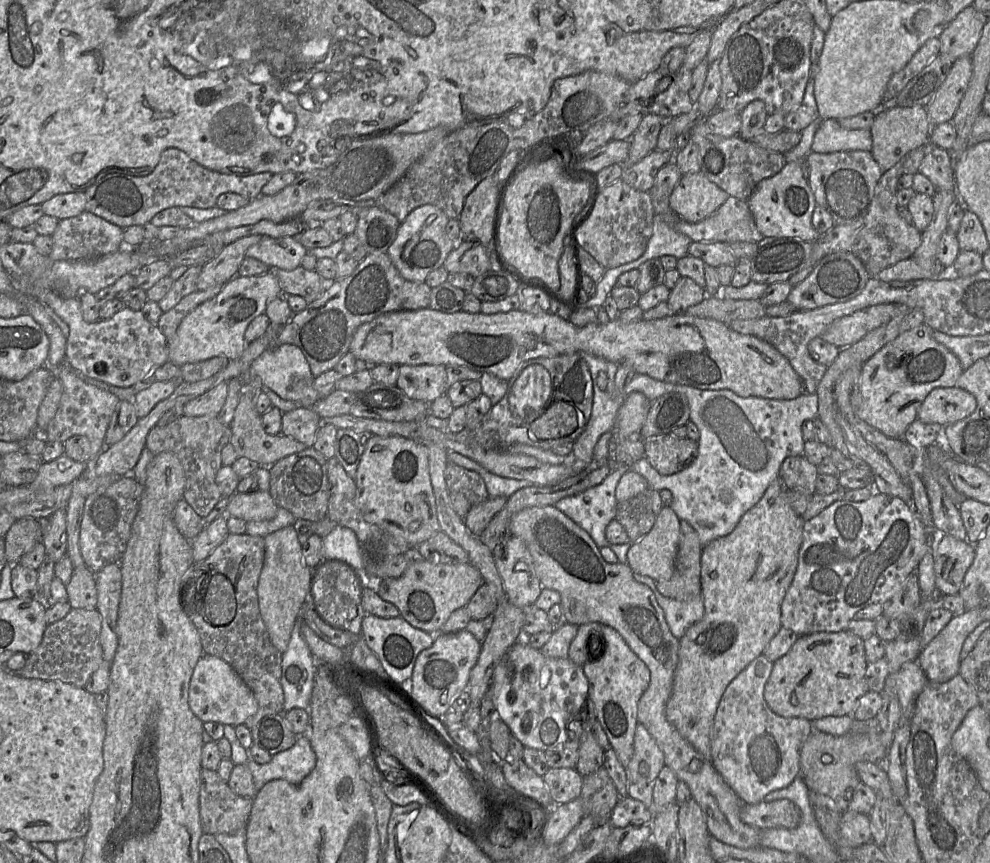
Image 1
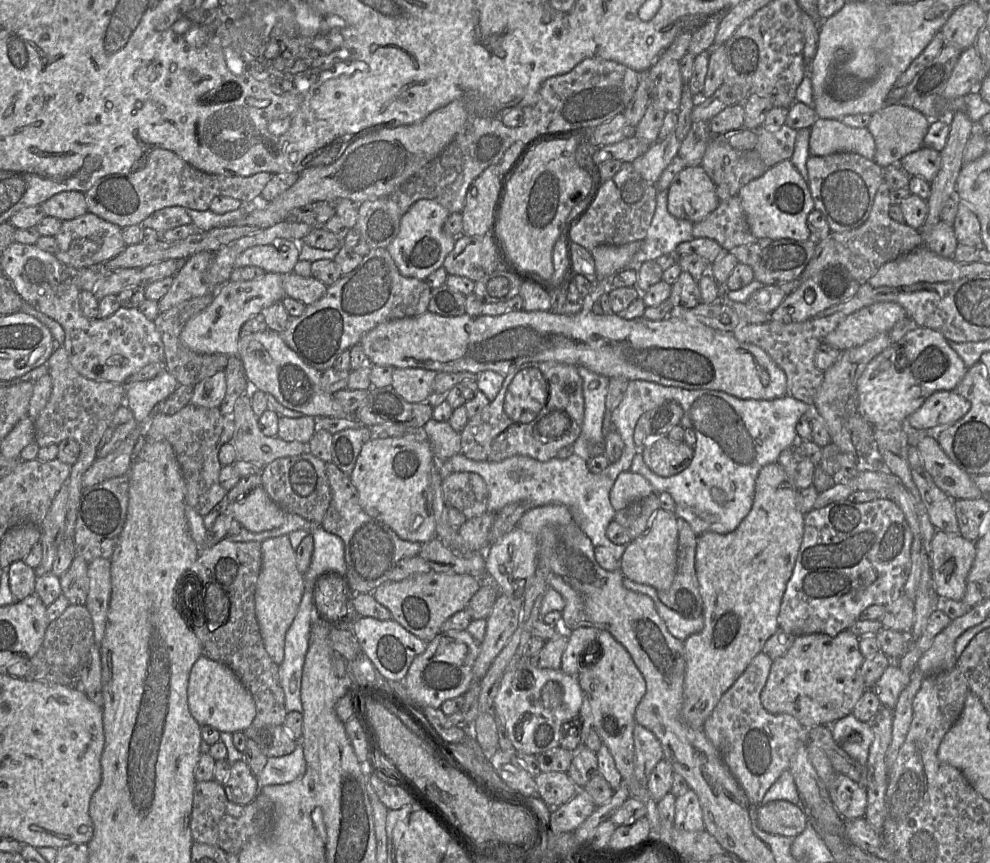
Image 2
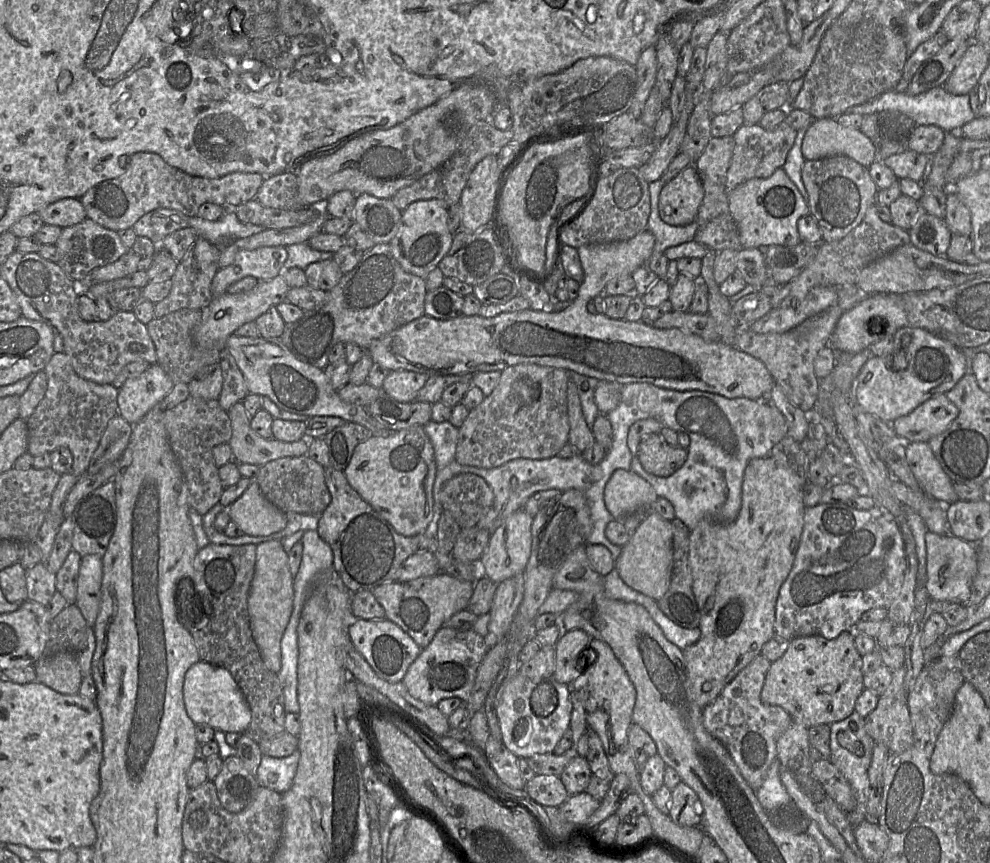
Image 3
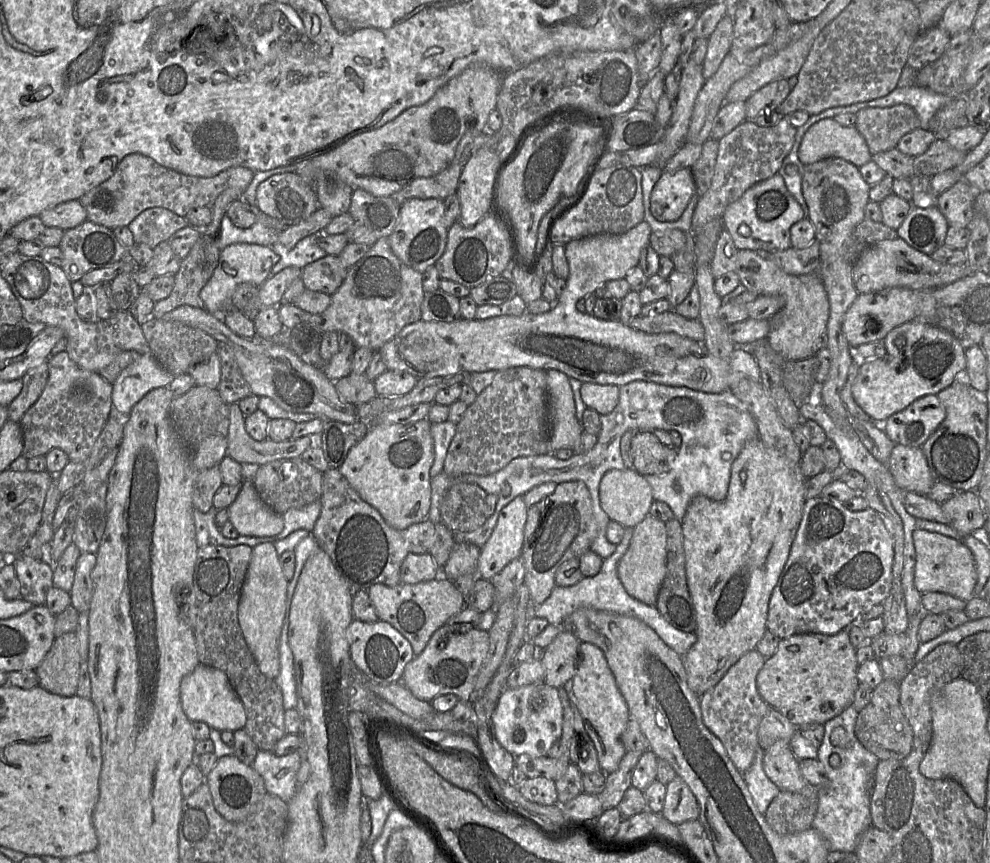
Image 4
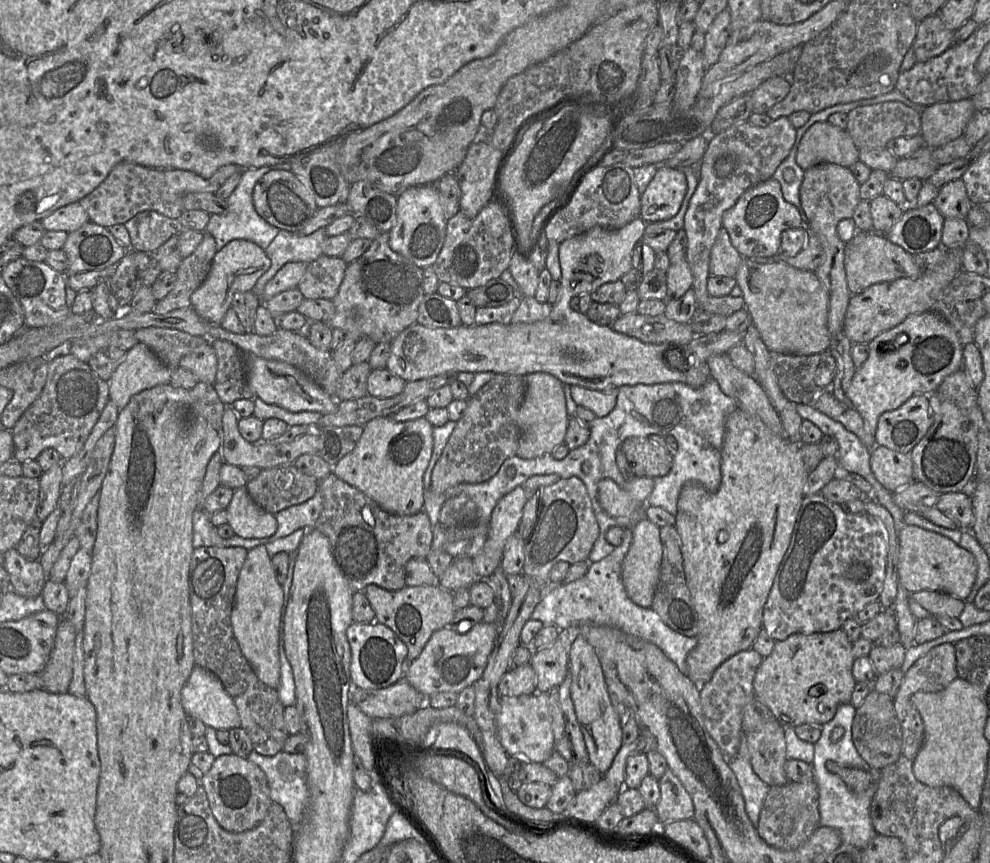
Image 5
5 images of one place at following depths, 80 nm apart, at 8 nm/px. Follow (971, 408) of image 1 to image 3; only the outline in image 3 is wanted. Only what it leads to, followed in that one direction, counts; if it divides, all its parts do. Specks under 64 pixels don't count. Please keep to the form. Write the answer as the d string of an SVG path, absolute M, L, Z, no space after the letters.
M945 394L926 400L911 413L895 419L891 426L906 443L928 442L944 432L956 419L959 409Z

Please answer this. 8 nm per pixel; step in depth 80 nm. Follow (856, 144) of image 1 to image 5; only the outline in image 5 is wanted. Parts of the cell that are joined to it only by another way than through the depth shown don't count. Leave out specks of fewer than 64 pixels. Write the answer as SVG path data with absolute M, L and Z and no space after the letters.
M828 121L809 127L796 154L796 162L803 170L824 162L850 167L858 161L859 149L849 133Z

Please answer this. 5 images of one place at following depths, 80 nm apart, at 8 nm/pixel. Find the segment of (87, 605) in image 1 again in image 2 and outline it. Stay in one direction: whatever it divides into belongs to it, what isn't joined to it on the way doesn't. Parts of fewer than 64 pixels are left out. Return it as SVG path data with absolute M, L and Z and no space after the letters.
M76 555L69 569L60 576L60 584L70 604L85 605L90 586L88 563Z

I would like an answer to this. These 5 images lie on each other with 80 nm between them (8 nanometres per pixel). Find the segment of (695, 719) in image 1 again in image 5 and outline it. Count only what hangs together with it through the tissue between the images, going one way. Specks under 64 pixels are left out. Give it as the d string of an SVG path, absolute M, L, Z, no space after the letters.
M737 408L728 415L725 421L725 433L721 449L721 484L716 492L708 491L696 481L686 482L679 494L675 528L679 535L683 567L687 586L698 616L698 642L686 658L687 676L696 685L701 686L708 682L715 670L728 658L743 650L751 649L759 632L762 629L763 609L770 593L779 564L789 546L795 522L805 497L804 487L807 473L802 459L802 444L795 443L785 436L773 433L758 417Z

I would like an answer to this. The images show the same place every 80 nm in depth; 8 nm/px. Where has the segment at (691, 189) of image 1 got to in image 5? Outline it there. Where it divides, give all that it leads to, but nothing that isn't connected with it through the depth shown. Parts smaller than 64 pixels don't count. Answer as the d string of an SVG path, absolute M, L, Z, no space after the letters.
M662 166L657 169L644 193L640 195L640 215L646 223L673 218L679 211L687 190L685 174Z

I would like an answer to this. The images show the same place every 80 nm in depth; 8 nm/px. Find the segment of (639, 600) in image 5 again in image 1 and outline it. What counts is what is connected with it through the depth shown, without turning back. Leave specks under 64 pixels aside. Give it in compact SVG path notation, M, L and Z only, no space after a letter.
M662 507L652 529L639 541L632 543L627 552L627 564L636 574L649 576L655 581L672 577L680 541L680 519L671 507Z

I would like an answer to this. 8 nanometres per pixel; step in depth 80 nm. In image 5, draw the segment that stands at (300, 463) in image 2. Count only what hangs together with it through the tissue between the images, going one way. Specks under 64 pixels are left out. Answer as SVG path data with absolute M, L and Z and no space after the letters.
M289 464L261 470L258 477L247 482L246 488L255 503L275 515L312 498L319 482Z

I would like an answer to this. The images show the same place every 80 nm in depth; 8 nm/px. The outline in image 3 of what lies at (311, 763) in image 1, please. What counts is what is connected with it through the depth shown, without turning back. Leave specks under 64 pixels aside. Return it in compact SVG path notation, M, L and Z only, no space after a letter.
M298 748L289 756L276 758L262 755L256 779L264 786L280 794L290 789L298 767L300 752Z

